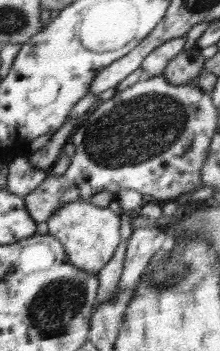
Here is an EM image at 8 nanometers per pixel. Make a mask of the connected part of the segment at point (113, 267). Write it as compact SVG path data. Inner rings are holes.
M128 239L121 241L113 257L96 273L99 288L97 289L94 309L100 303L103 303L103 300L109 299L113 295L113 291L117 288L117 285L119 285L119 279L124 268L125 252L128 246L127 242Z

